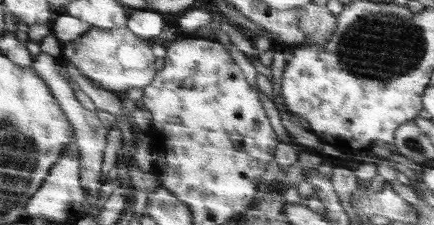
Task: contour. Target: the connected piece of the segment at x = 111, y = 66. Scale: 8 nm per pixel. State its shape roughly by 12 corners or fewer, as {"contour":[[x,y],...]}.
{"contour":[[94,27],[62,58],[123,95],[156,76],[150,40]]}

